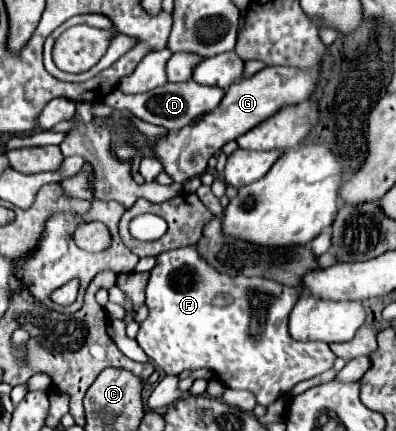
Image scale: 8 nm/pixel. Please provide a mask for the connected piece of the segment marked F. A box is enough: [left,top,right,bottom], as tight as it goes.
[137,247,335,405]

